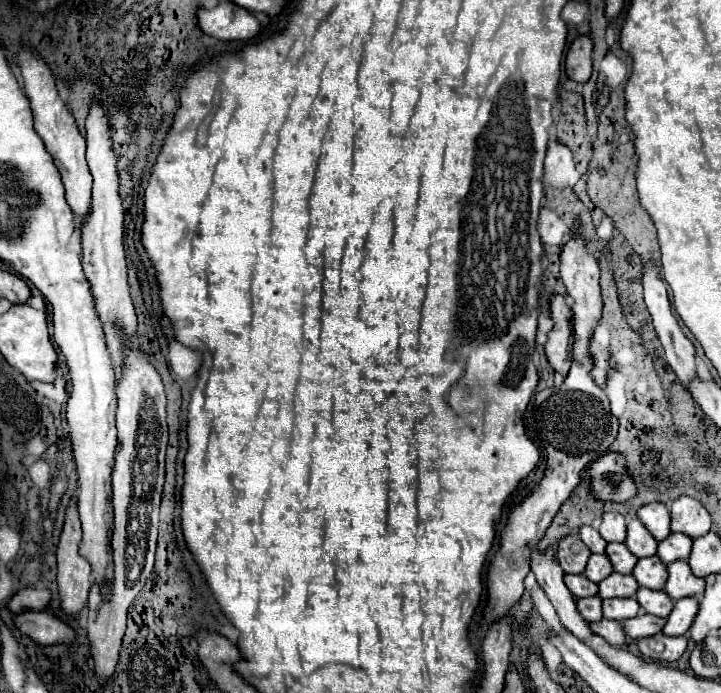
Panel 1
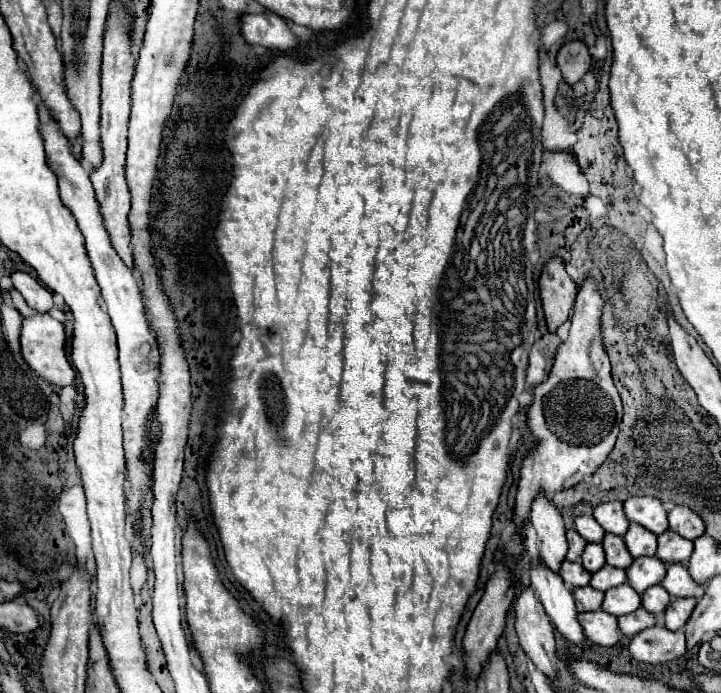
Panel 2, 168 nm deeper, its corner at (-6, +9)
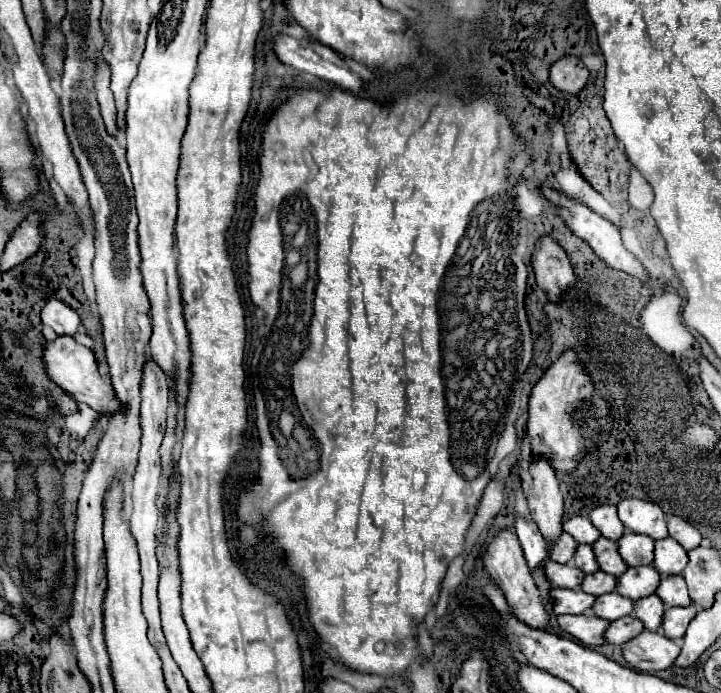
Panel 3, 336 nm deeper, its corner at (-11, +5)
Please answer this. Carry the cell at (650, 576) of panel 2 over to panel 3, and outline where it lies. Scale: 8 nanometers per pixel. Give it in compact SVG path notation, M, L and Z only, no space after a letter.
M639 566L639 568L629 568L625 574L621 574L617 578L619 586L615 588L615 592L619 592L625 598L631 600L639 600L645 598L649 594L655 592L655 588L659 586L659 572L651 566Z

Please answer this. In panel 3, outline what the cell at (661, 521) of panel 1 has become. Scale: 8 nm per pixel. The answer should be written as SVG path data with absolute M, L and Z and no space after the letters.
M625 498L617 504L619 520L623 526L635 534L651 536L653 540L667 538L667 524L665 514L657 504L639 500L639 498Z

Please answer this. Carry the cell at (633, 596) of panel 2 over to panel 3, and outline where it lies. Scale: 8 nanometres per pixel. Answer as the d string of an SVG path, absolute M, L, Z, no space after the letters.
M617 592L611 594L603 594L595 598L595 606L591 606L591 612L597 618L603 618L607 622L613 622L617 618L629 616L633 612L633 602L629 598L623 598Z

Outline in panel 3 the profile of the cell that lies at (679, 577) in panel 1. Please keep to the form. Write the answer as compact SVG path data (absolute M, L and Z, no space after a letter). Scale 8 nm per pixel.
M667 576L661 578L659 588L655 590L655 594L663 600L665 606L689 606L689 594L687 594L687 586L685 580L681 576Z

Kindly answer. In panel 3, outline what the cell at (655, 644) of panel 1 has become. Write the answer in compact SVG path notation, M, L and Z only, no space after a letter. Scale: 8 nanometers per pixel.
M643 630L639 636L623 644L623 658L633 670L639 672L665 670L679 656L679 652L681 648L677 642L649 630Z

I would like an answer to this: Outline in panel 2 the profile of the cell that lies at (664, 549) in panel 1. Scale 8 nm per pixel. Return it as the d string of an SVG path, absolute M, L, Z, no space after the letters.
M666 530L664 534L658 536L658 552L656 552L656 556L664 564L688 562L692 550L694 550L694 544L688 542L686 538L682 538L680 534L676 534L674 530Z

